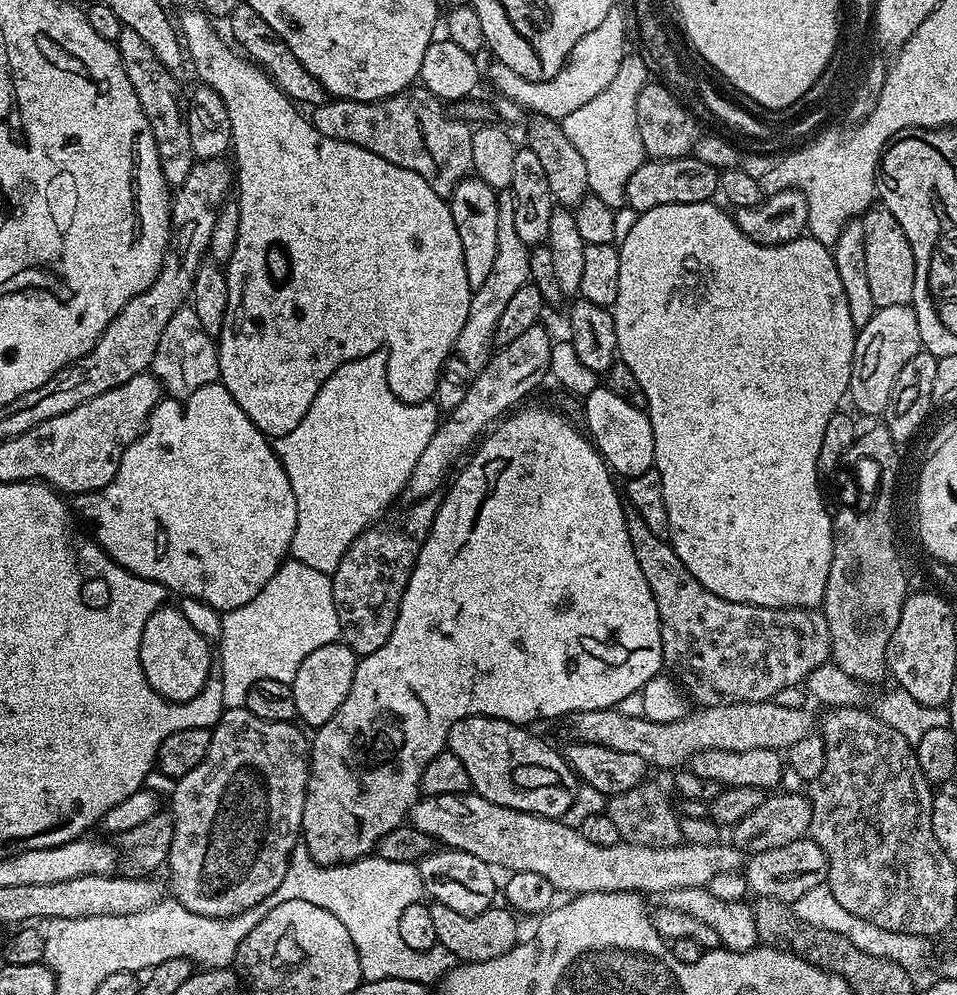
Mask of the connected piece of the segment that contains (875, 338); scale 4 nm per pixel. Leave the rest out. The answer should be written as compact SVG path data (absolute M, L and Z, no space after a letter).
M911 304L877 308L864 328L856 334L852 377L848 383L847 399L864 416L883 417L890 402L890 390L894 390L894 378L902 371L902 366L922 350L918 334L918 318Z

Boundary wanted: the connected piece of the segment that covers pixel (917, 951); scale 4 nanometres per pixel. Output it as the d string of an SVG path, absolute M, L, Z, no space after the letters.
M827 883L814 886L807 894L802 894L794 902L794 910L802 922L810 926L818 926L822 930L834 930L834 934L842 934L842 938L850 938L858 950L866 950L866 954L874 954L878 958L886 958L890 962L898 962L903 968L917 970L928 960L932 952L933 941L926 936L914 934L894 934L890 930L882 930L882 926L874 926L874 922L866 922L866 918L858 918L845 910L840 903L830 894Z

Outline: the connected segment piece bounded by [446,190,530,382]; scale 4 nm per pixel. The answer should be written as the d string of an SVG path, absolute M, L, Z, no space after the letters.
M501 191L498 196L498 254L494 258L494 270L490 270L490 278L486 278L486 282L482 282L482 286L478 286L473 291L470 310L466 314L466 326L462 326L462 334L458 334L456 347L452 355L448 358L448 363L446 365L447 379L449 376L452 380L470 382L482 371L488 364L488 361L491 360L494 351L498 318L502 318L502 310L506 310L506 302L510 302L511 296L513 296L517 290L522 290L524 284L529 283L529 251L530 246L526 242L522 242L522 238L518 238L518 234L514 231L514 198L512 197L511 191Z

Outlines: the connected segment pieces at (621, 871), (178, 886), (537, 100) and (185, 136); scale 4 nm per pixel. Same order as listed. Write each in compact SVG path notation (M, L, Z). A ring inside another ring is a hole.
M471 790L458 794L424 796L412 808L410 824L443 847L474 854L474 858L482 858L482 862L497 869L505 868L505 873L530 870L549 880L560 894L659 894L666 890L682 890L686 886L703 888L718 874L740 872L746 864L745 853L728 842L710 846L681 842L673 848L623 842L614 846L594 846L594 842L586 842L586 838L582 838L579 827L565 824L563 819L510 810Z
M244 706L241 708L225 708L220 713L220 720L212 728L212 737L210 738L210 750L206 750L206 758L190 770L190 774L180 777L175 781L172 792L172 808L170 815L174 822L174 842L170 842L168 851L168 863L166 873L172 879L171 895L192 916L209 916L210 918L226 918L227 916L237 916L244 910L250 910L258 906L274 890L278 890L282 877L286 875L286 866L292 857L292 851L301 843L302 837L300 827L302 826L302 806L306 798L308 789L308 770L310 767L310 740L306 735L299 732L301 729L292 722L266 722L254 714L250 714Z
M613 6L610 14L606 14L606 18L602 18L602 22L595 30L590 30L590 34L586 34L574 46L574 50L568 56L564 68L558 70L558 74L549 80L527 80L518 74L514 74L514 70L510 70L510 66L499 62L492 62L489 68L486 68L486 76L492 79L494 87L500 91L499 95L506 100L512 100L515 104L519 104L521 108L529 113L537 116L549 116L552 120L561 121L566 114L578 110L578 106L582 106L585 102L590 102L590 98L595 98L598 94L602 94L602 90L606 90L606 86L610 86L610 82L614 82L614 74L618 74L618 66L622 66L626 55L624 49L624 39L630 36L630 24L624 21L624 16L620 13L620 8Z
M124 28L115 40L118 54L122 58L122 66L126 70L126 78L130 78L130 86L134 86L134 94L138 94L138 102L142 102L142 114L150 122L150 134L154 134L154 146L158 150L158 166L162 166L162 174L170 186L179 186L186 182L190 170L198 163L194 154L194 146L190 146L190 126L188 125L188 109L185 97L180 97L180 84L177 77L154 55L154 50L146 46L145 40L134 34L134 30Z

